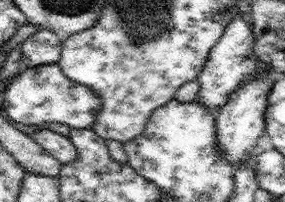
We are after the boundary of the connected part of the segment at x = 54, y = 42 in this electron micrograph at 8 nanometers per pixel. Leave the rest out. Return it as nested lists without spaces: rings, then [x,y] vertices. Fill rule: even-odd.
[[[39,28],[34,35],[31,35],[20,45],[23,62],[27,67],[59,63],[61,58],[61,39],[50,28]]]

